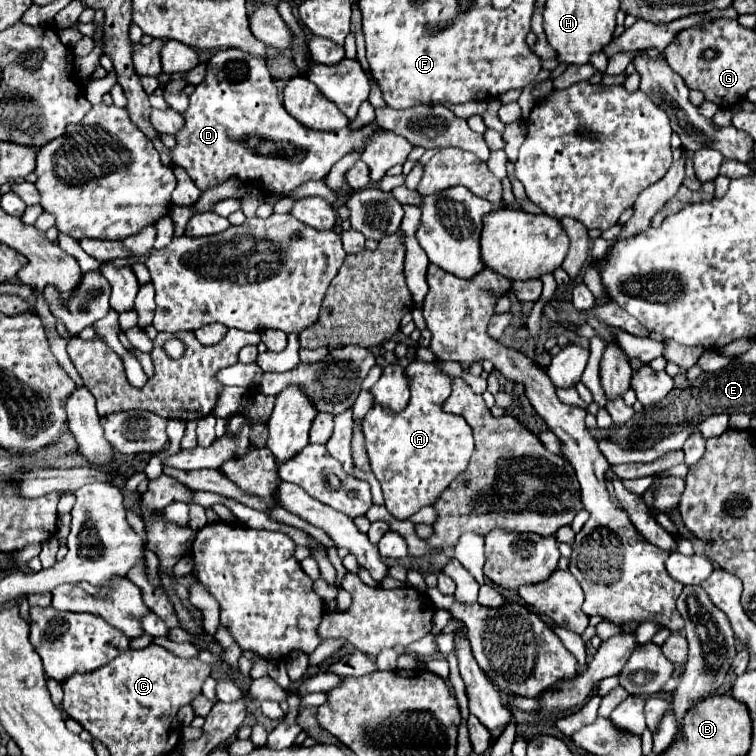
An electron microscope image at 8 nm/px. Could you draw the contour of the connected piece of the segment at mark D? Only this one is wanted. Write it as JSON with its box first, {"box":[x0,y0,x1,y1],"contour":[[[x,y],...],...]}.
{"box":[172,50,382,194],"contour":[[[220,50],[216,52],[206,70],[206,78],[190,96],[190,106],[182,114],[184,126],[176,132],[176,146],[172,148],[172,166],[180,166],[188,172],[194,184],[204,192],[212,186],[226,182],[228,178],[238,178],[240,182],[256,182],[264,186],[266,194],[292,194],[300,184],[308,180],[322,180],[330,168],[350,152],[362,152],[372,140],[376,130],[382,130],[376,122],[362,128],[352,128],[350,124],[342,130],[320,132],[300,126],[282,106],[278,98],[278,88],[266,68],[266,58],[248,54],[244,50]]]}

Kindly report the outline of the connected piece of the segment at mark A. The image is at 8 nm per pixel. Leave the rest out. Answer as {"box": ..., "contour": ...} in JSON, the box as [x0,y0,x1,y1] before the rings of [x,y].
{"box":[362,360,474,520],"contour":[[[412,360],[406,366],[406,372],[412,378],[412,396],[408,406],[400,414],[374,406],[362,420],[370,468],[382,486],[386,510],[396,520],[408,520],[420,508],[432,506],[450,482],[468,468],[474,450],[468,422],[462,416],[442,410],[452,388],[450,376],[440,368],[440,364]]]}

